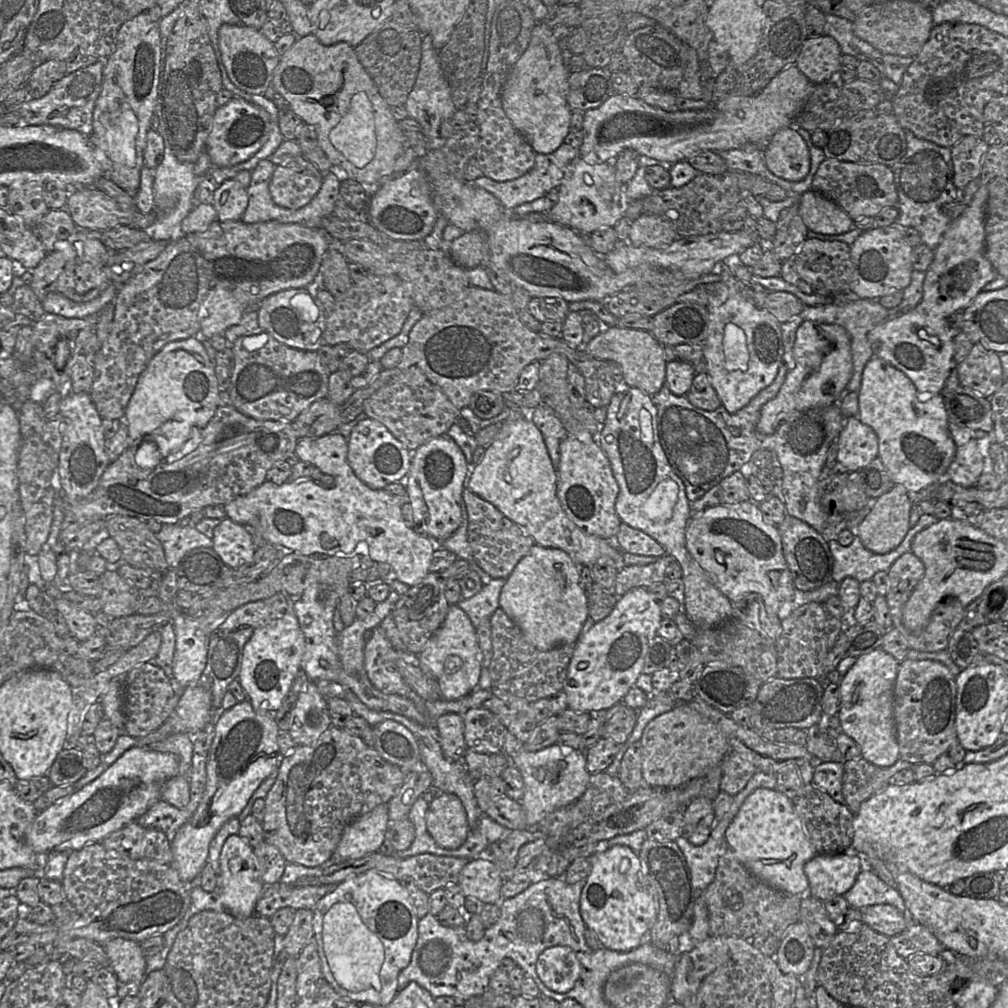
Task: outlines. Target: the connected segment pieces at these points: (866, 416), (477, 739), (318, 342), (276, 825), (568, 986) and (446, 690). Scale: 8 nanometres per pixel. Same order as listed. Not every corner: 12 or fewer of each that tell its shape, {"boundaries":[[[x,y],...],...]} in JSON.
{"boundaries":[[[873,356],[858,419],[892,482],[919,492],[956,446],[941,394]],[[482,707],[463,715],[468,749],[503,752],[507,729]],[[311,287],[260,302],[259,327],[288,347],[317,351],[326,314]],[[330,726],[283,756],[264,841],[318,867],[406,775]],[[570,947],[538,956],[536,971],[548,989],[566,993],[580,976]],[[457,604],[417,656],[442,699],[475,690],[476,628]]]}

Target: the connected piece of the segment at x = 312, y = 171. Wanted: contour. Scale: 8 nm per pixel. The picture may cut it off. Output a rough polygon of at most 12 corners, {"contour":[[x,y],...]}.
{"contour":[[302,154],[276,165],[273,201],[298,209],[319,191],[324,173]]}

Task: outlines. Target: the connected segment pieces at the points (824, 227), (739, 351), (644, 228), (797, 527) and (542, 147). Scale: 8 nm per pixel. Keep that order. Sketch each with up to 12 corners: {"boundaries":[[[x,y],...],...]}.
{"boundaries":[[[811,189],[798,214],[812,232],[834,235],[853,228],[843,209]],[[723,331],[724,367],[745,371],[749,353],[744,331]],[[644,214],[631,222],[635,247],[665,247],[677,240],[673,226]],[[787,514],[778,531],[795,589],[833,580],[827,541]],[[536,23],[502,91],[536,154],[570,131],[569,74],[553,30]]]}

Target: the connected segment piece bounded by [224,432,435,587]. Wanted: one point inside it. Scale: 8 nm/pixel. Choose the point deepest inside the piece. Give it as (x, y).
(351, 518)

